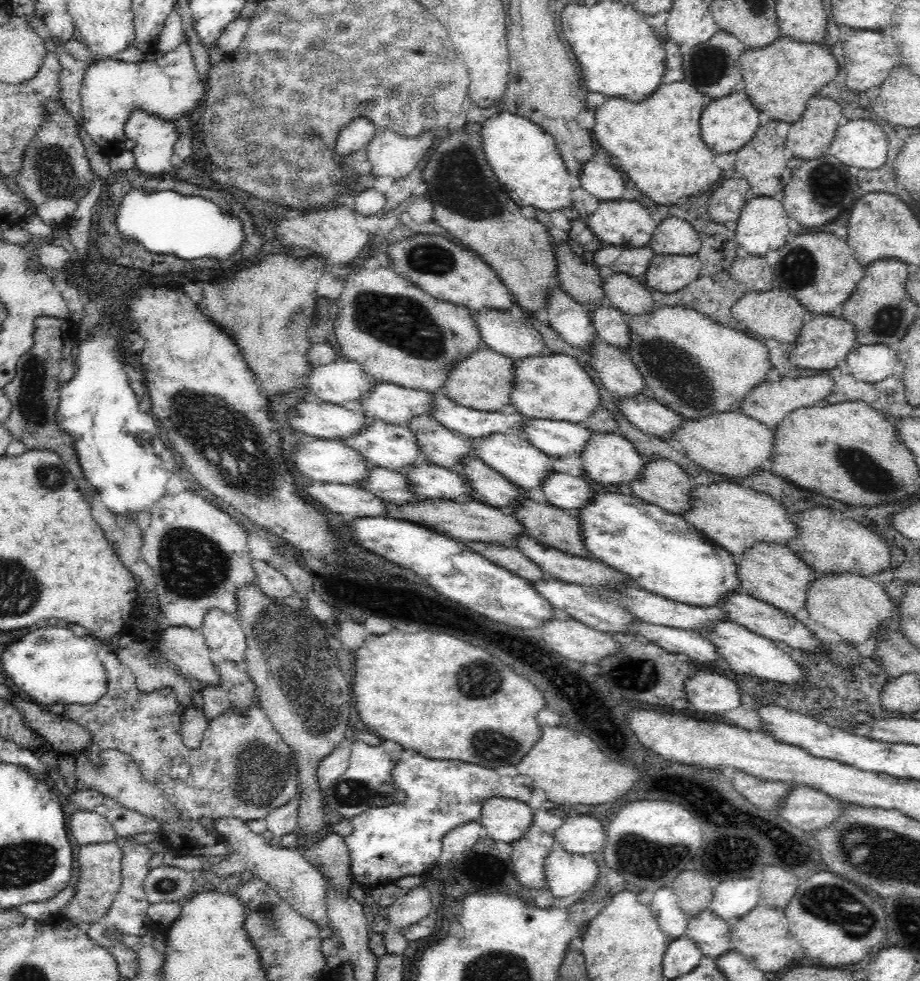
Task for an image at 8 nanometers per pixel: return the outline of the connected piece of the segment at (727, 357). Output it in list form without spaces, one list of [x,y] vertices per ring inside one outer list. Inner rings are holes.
[[[659,307],[652,314],[627,317],[631,341],[625,354],[640,371],[653,399],[686,419],[706,418],[716,413],[739,412],[742,401],[756,386],[772,382],[776,373],[769,350],[752,335],[722,326],[690,308]]]

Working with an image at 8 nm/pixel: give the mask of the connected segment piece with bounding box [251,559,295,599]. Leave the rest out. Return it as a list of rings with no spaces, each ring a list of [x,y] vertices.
[[[252,559],[251,565],[257,580],[256,584],[266,596],[280,599],[295,595],[288,577],[271,564],[263,560]]]

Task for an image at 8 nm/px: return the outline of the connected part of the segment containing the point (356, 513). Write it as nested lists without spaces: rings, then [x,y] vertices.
[[[314,482],[304,494],[316,502],[319,500],[332,512],[350,514],[354,519],[388,517],[390,514],[384,500],[356,485]]]

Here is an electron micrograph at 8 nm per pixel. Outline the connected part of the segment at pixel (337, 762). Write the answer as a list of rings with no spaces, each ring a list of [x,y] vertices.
[[[344,738],[328,757],[324,757],[318,762],[316,779],[318,779],[319,789],[322,791],[321,794],[335,784],[337,778],[340,778],[340,775],[348,768],[352,746],[353,739]]]

